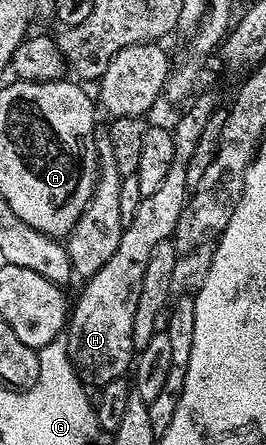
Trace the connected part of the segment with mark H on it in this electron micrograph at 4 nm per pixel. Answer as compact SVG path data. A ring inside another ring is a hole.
M205 91L194 101L193 108L171 127L173 159L169 162L163 181L142 198L139 209L135 209L135 217L131 217L131 221L124 224L119 237L119 249L115 249L115 254L108 259L107 265L103 265L103 269L99 269L99 273L84 280L85 288L82 289L77 303L75 299L72 304L67 320L69 359L73 362L73 369L82 384L90 388L99 389L107 385L107 381L122 378L134 362L135 305L139 305L143 273L147 270L147 261L151 261L151 252L154 251L155 245L159 245L159 241L164 239L172 239L175 225L185 211L191 194L190 188L187 187L187 161L191 161L195 145L199 145L203 125L218 107L216 97Z

